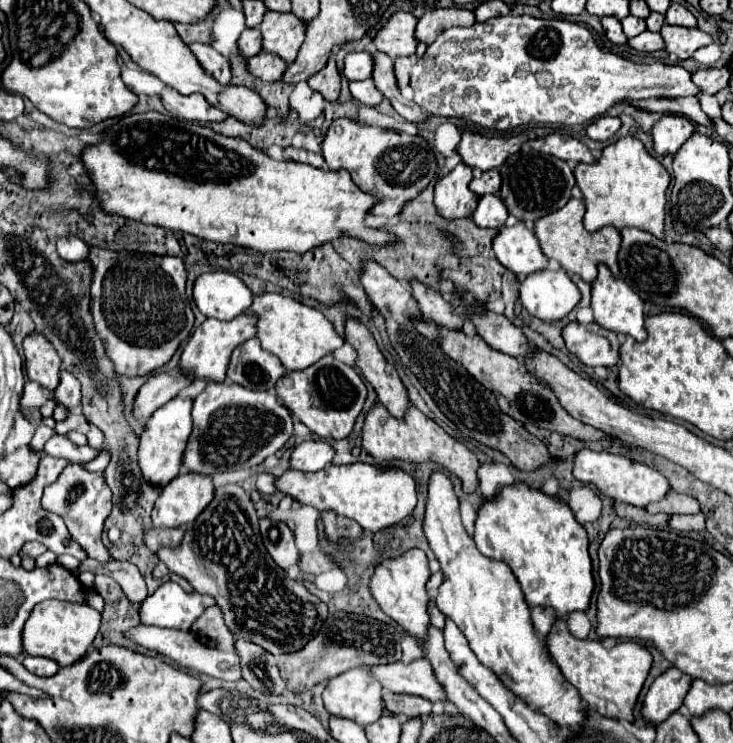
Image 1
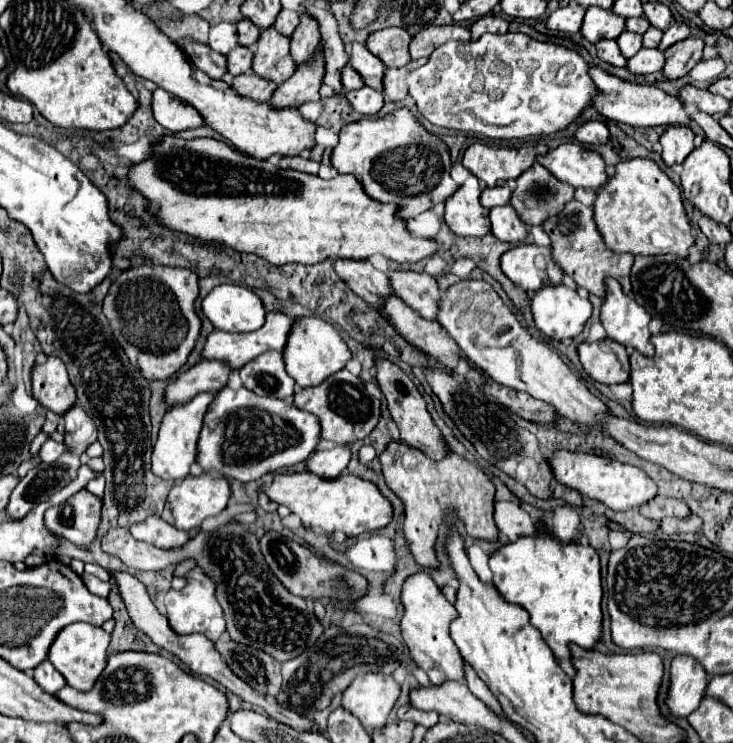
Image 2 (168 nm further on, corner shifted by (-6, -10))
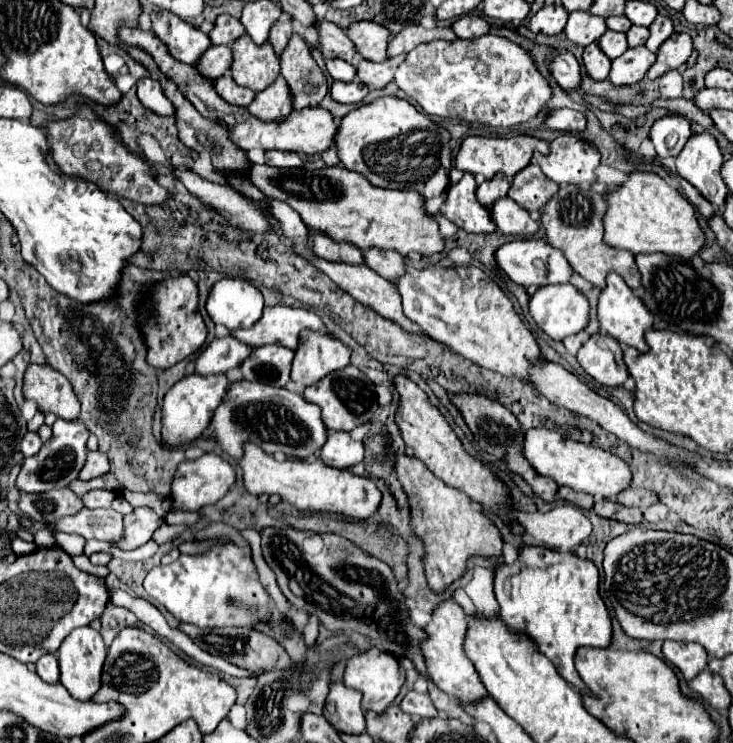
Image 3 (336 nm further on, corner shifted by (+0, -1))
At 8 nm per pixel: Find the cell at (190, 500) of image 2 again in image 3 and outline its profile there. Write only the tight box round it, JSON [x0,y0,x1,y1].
[173,453,235,511]

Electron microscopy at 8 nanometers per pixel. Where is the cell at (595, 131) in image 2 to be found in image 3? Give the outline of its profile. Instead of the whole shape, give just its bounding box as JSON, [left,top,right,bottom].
[543,109,585,133]

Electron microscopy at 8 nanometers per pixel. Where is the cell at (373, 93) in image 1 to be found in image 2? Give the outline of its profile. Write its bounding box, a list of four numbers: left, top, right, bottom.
[345,86,383,116]

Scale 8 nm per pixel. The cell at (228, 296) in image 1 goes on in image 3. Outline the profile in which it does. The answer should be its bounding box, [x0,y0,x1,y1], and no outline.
[207,279,263,331]

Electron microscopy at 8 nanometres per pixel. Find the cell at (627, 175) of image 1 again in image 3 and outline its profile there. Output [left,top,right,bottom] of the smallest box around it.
[603,173,705,259]

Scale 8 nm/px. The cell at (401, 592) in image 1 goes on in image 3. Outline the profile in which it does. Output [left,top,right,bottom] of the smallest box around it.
[423,601,487,703]

